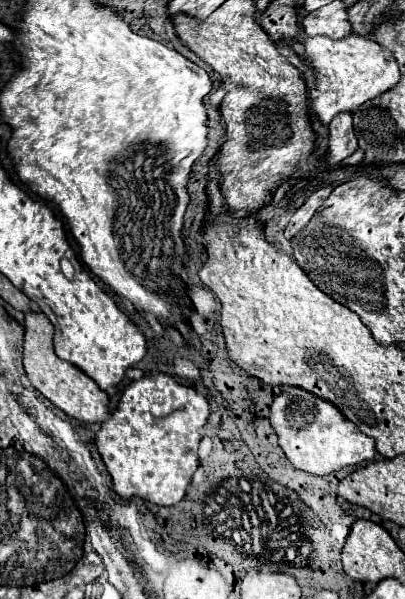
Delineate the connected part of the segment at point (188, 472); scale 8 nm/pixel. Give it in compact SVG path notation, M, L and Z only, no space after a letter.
M151 374L131 382L121 396L119 408L101 424L95 438L113 478L113 490L125 500L141 496L159 506L181 502L199 466L197 448L207 416L209 404L205 396L167 374Z

